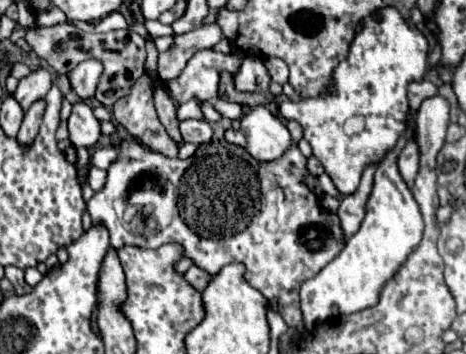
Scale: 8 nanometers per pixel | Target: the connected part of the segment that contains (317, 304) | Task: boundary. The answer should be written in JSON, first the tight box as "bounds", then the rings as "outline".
{"bounds":[301,136,423,330],"outline":[[[407,136],[399,138],[397,144],[379,160],[373,190],[365,206],[367,214],[359,230],[347,240],[345,248],[335,260],[331,260],[315,278],[309,278],[301,284],[301,312],[307,330],[329,316],[351,314],[375,306],[383,284],[399,270],[413,248],[421,242],[423,218],[409,186],[397,170],[397,158],[405,142]]]}

